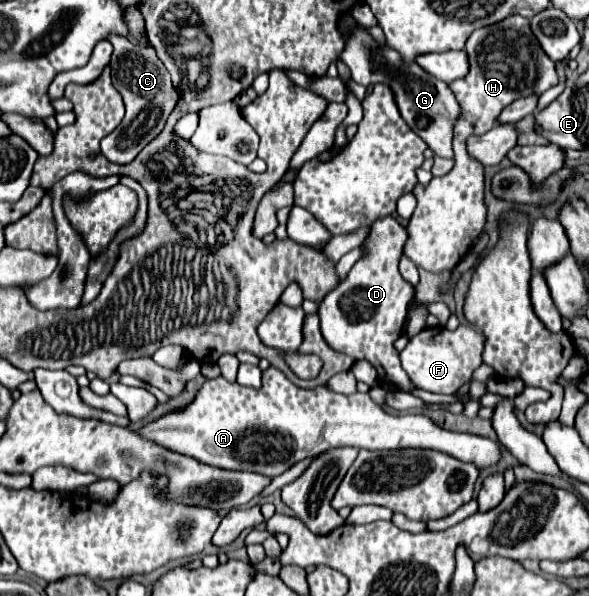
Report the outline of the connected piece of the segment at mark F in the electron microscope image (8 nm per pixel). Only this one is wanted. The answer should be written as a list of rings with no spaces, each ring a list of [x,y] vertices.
[[[434,326],[424,328],[424,332],[412,336],[408,346],[400,352],[400,360],[414,388],[422,388],[436,394],[454,394],[470,382],[472,372],[482,364],[482,350],[484,336],[472,326],[458,326],[458,330],[454,332],[442,326]]]

